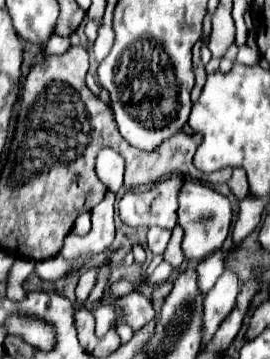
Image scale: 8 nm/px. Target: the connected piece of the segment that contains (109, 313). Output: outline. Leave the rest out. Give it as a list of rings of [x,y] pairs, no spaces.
[[[101,301],[95,309],[93,309],[93,315],[95,315],[95,321],[97,321],[97,335],[103,337],[111,327],[115,327],[117,323],[117,309],[109,303],[109,301]]]

